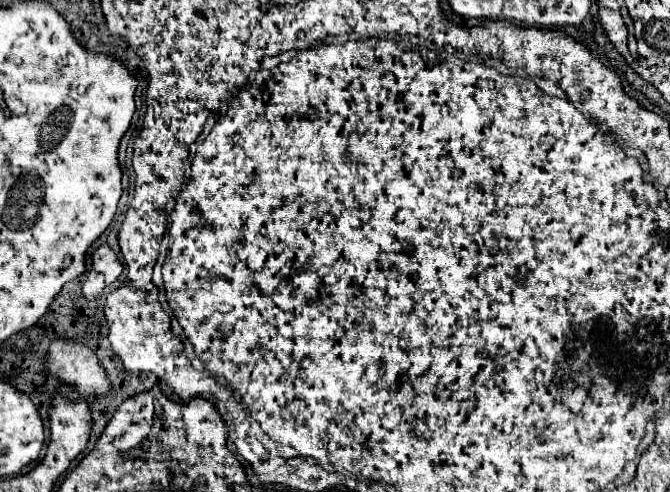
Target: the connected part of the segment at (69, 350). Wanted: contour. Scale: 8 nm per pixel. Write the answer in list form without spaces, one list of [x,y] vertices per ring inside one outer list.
[[[56,339],[50,345],[48,367],[62,381],[72,383],[84,399],[112,391],[104,369],[98,365],[96,355],[88,347]]]

